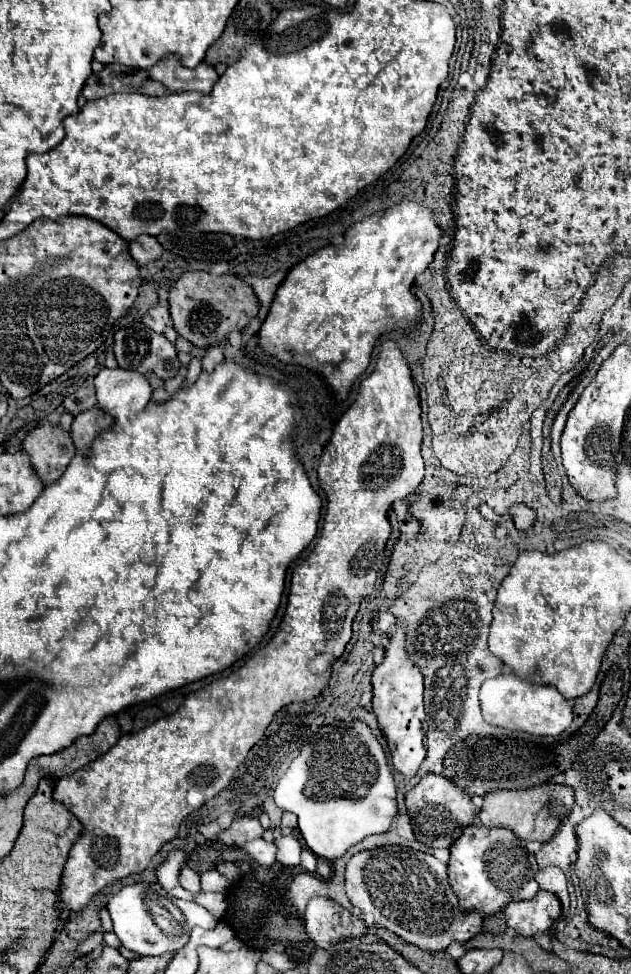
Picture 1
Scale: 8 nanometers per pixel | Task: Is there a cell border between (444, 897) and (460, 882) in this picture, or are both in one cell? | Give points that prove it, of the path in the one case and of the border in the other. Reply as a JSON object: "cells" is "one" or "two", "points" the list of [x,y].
{"cells":"two","points":[[447,864],[448,882],[458,897],[460,908],[464,912],[476,911],[484,916]]}

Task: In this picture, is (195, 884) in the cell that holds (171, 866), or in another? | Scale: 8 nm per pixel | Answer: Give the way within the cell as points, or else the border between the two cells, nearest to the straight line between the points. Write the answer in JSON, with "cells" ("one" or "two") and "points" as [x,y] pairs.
{"cells":"two","points":[[182,869],[179,875],[181,887],[183,887],[183,889],[186,889],[188,892],[196,894]]}

